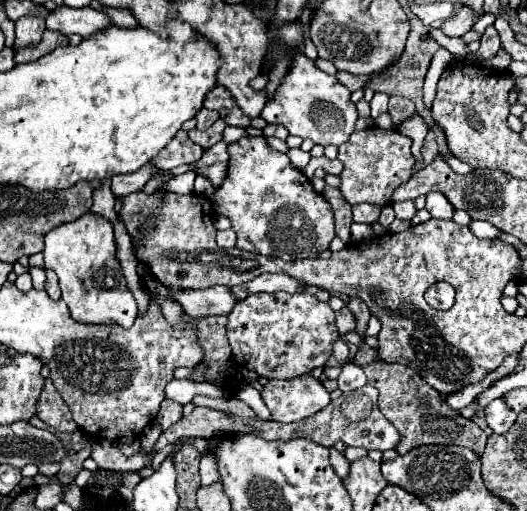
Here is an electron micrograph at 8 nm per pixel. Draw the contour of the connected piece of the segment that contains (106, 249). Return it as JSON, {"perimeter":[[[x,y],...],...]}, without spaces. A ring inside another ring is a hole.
{"perimeter":[[[84,214],[72,224],[62,224],[46,234],[46,248],[44,248],[44,262],[46,268],[54,270],[60,278],[62,300],[68,304],[70,316],[76,322],[86,324],[118,324],[122,328],[130,328],[138,316],[138,306],[132,292],[126,286],[120,262],[116,260],[116,244],[112,234],[112,224],[96,214]]]}

